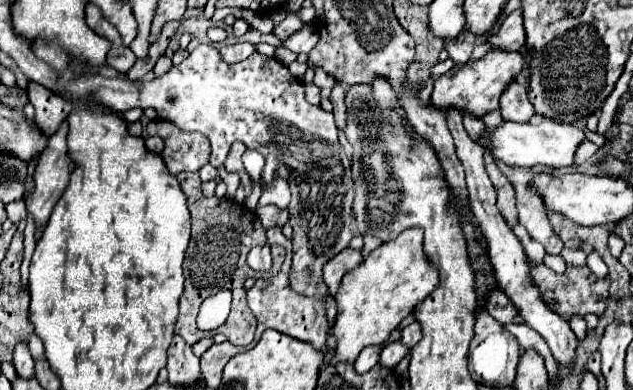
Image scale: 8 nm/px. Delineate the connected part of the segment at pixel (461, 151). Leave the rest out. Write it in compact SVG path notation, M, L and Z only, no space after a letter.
M456 108L446 110L446 120L448 120L448 128L452 132L454 138L454 146L456 146L456 156L464 166L466 172L466 188L468 188L468 196L470 196L470 206L472 212L488 240L488 252L492 256L492 266L496 268L496 276L500 276L500 284L506 292L506 296L510 296L510 300L516 304L518 314L524 318L524 322L534 328L550 346L552 356L556 358L556 362L560 366L568 366L570 362L576 360L576 346L578 340L574 336L574 332L570 330L568 322L560 320L560 316L554 316L552 310L548 310L548 306L540 300L540 292L536 292L536 288L532 288L532 280L528 280L528 260L526 260L526 252L520 244L520 240L512 234L512 230L508 228L506 220L500 216L498 208L496 208L496 190L484 170L484 148L476 142L470 140L470 136L464 130L462 124L462 114Z

